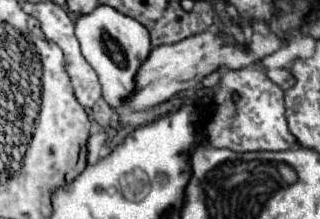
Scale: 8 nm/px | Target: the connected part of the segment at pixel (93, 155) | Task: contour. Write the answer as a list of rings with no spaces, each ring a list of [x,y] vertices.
[[[100,131],[100,133],[90,135],[90,139],[88,139],[88,163],[90,163],[90,165],[98,163],[100,149],[102,149],[102,145],[106,143],[106,139],[108,139],[106,131]]]

